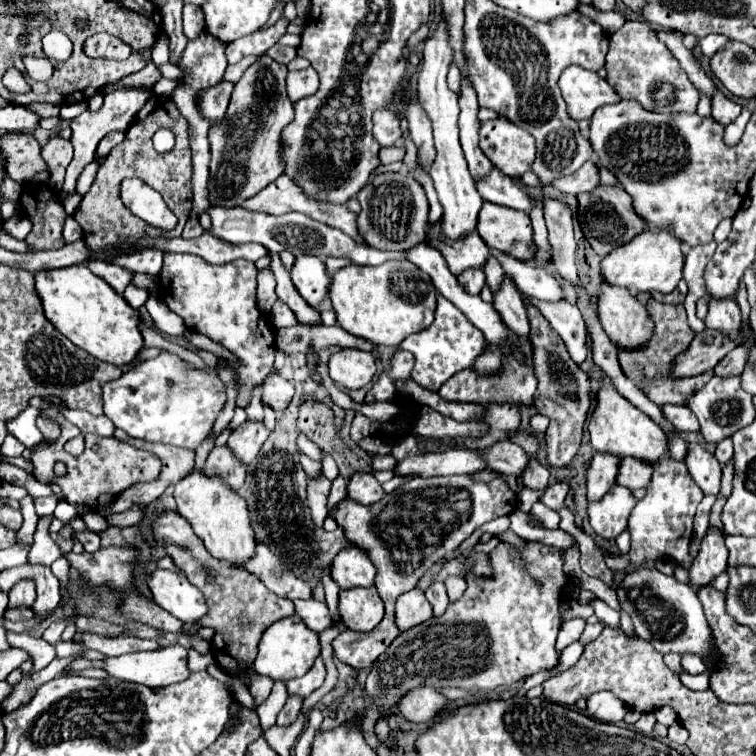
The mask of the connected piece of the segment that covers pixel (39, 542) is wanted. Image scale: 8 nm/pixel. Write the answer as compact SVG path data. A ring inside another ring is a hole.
M53 514L39 518L37 530L35 530L35 542L33 542L31 552L29 552L29 564L51 566L57 558L63 556L61 550L59 550L59 546L49 536L49 524L51 524L51 520L53 520Z

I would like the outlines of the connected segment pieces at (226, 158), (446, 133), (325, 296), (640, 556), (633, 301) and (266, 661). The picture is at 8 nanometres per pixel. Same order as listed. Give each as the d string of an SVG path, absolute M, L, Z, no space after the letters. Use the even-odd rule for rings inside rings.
M263 56L261 62L247 68L243 78L235 84L235 92L231 94L225 118L217 120L209 130L209 146L211 146L209 202L211 204L237 204L237 198L247 200L255 196L259 190L263 190L271 180L283 174L285 164L283 164L281 132L285 128L285 116L295 116L293 102L285 92L285 78L287 78L287 68L283 64L277 64L269 56Z
M441 14L441 20L433 32L425 40L423 48L423 66L421 74L417 80L417 92L421 98L423 108L427 110L431 122L433 122L433 134L435 134L435 148L437 148L437 158L429 170L435 190L439 194L439 202L443 206L443 216L441 216L441 228L443 234L449 238L459 238L463 232L471 232L477 226L477 214L481 210L483 198L479 196L475 182L467 170L467 160L463 160L463 150L459 148L459 96L447 88L447 72L449 66L453 64L453 48L449 46L449 32L447 32L447 18Z
M297 256L293 270L291 270L291 280L297 288L297 292L307 300L309 306L321 308L329 300L329 284L331 276L327 274L325 262L317 256Z
M663 456L651 476L647 486L647 494L637 502L629 516L631 530L631 550L625 556L603 554L605 562L615 572L627 572L629 568L637 568L643 564L651 564L655 556L667 556L677 564L691 564L689 542L693 536L693 512L697 504L703 500L703 490L693 482L689 470L681 460L673 460L671 456Z
M601 280L597 310L599 310L599 322L601 322L603 330L615 344L621 344L625 348L635 348L649 340L651 320L647 320L647 312L643 308L643 304L635 298L635 294L627 292L627 288L619 288L619 286L613 286L613 284L607 284L605 280Z
M289 616L287 620L279 620L279 624L271 624L271 628L267 628L267 632L263 632L253 668L261 676L269 676L271 680L285 682L285 680L307 674L307 670L311 668L311 664L315 662L315 656L319 656L319 652L321 652L319 636L315 632L311 632L303 624L303 620L299 620L297 616Z

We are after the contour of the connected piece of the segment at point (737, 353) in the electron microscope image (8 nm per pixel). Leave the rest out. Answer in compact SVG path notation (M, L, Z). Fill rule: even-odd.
M737 346L735 350L731 350L717 366L715 366L715 374L717 376L739 376L747 364L749 358L749 348L747 346Z

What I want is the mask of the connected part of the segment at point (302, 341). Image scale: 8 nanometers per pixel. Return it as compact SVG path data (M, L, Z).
M295 324L291 328L277 330L277 348L283 352L309 352L309 348L327 348L327 346L341 346L341 348L359 348L359 350L373 350L373 344L345 332L341 326L325 326L319 328Z

